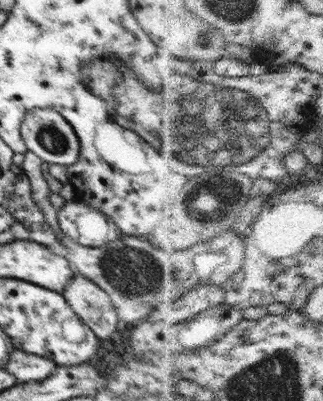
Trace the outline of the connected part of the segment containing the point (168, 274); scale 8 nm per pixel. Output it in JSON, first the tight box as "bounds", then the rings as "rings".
{"bounds":[21,150,247,329],"rings":[[[29,150],[24,153],[21,169],[30,181],[32,201],[40,207],[46,223],[57,232],[67,250],[65,257],[76,273],[90,279],[109,296],[120,324],[125,329],[146,318],[153,309],[175,305],[196,285],[224,287],[230,278],[242,271],[247,255],[247,239],[238,233],[236,227],[222,232],[219,237],[182,250],[157,249],[146,237],[130,235],[124,235],[100,247],[80,245],[60,229],[58,210],[50,203],[51,191],[42,175],[42,163],[44,162],[35,153]]]}

